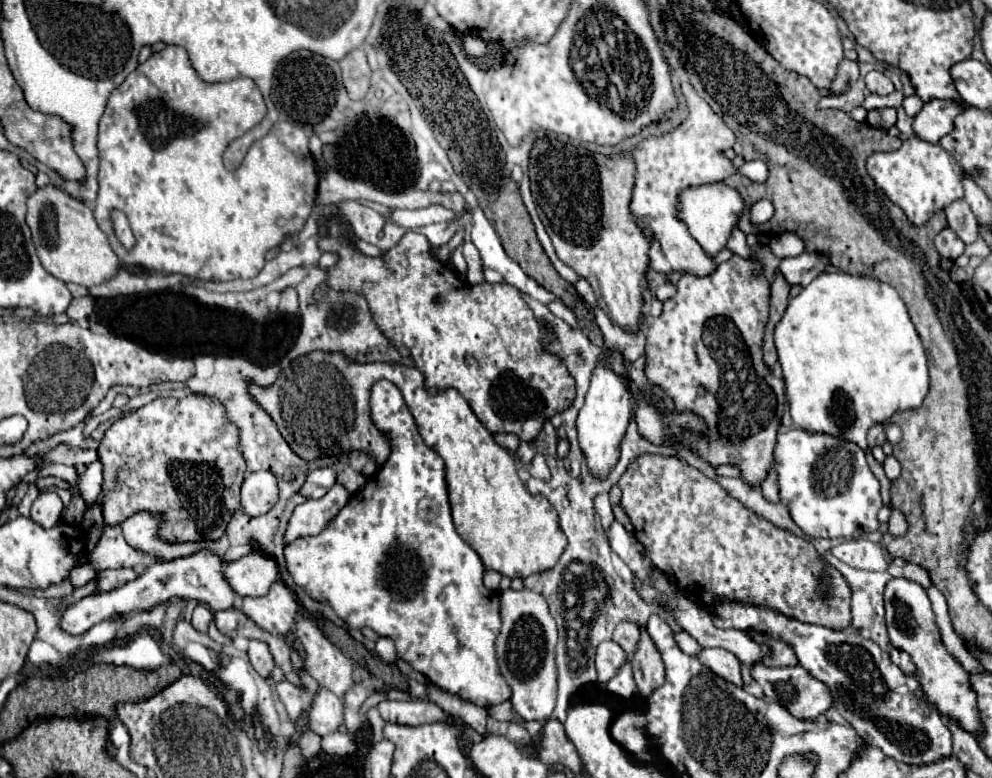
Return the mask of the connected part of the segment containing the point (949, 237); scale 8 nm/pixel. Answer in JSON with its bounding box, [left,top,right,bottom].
[934,227,964,259]

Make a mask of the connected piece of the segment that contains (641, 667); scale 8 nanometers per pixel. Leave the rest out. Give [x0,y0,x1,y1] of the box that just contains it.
[632,627,664,697]

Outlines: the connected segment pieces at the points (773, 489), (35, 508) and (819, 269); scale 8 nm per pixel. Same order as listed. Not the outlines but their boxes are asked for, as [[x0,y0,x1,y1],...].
[[760,473,778,501],[30,491,62,527],[778,251,830,287]]

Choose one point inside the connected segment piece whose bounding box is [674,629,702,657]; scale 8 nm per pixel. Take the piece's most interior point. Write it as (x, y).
(684, 640)

